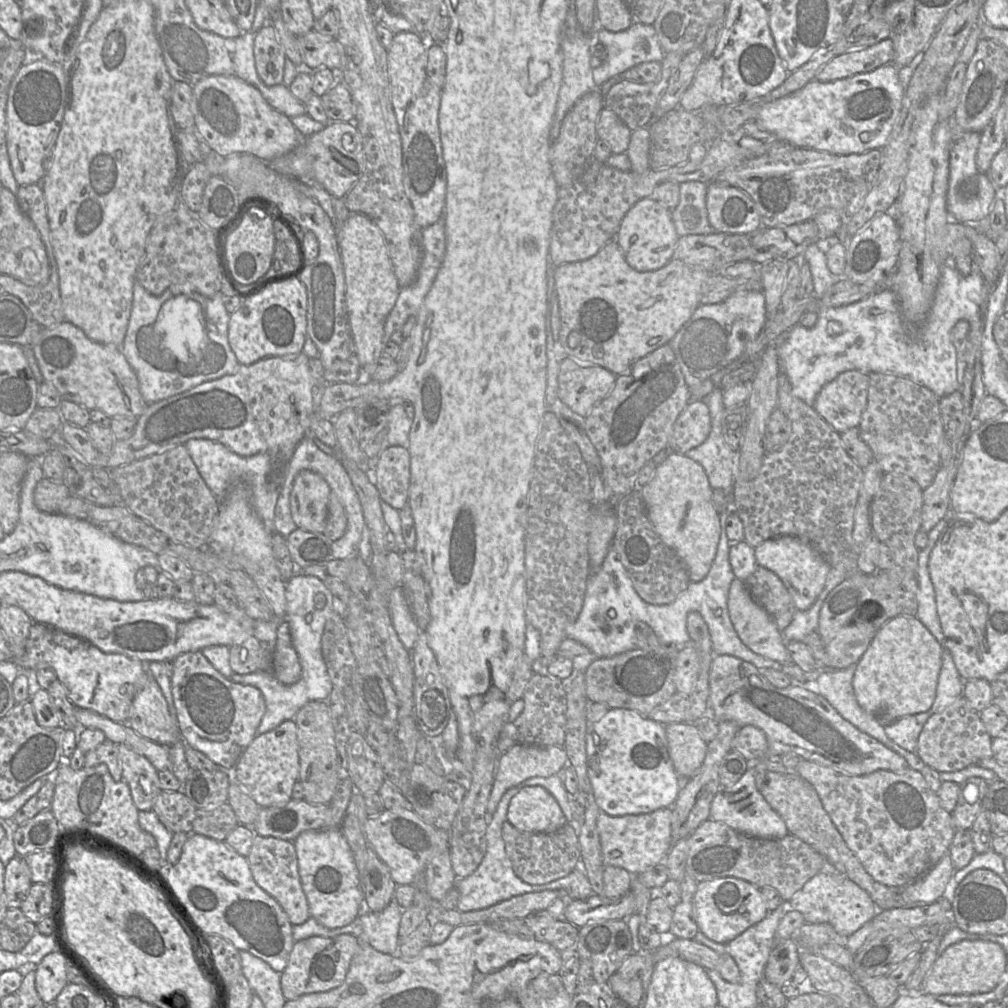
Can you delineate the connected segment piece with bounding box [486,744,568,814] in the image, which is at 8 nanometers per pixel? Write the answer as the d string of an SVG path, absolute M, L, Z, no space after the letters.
M514 745L499 756L486 812L493 814L503 794L530 777L550 777L568 763L562 746Z

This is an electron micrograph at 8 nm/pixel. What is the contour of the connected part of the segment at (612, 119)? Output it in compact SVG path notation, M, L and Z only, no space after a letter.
M602 109L597 120L597 136L609 144L612 154L626 153L631 134L629 127L613 111Z

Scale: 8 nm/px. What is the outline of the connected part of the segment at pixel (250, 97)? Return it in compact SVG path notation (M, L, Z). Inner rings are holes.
M211 75L192 86L195 99L196 130L205 138L209 147L222 156L232 153L249 153L265 162L293 151L302 137L291 122L291 118L270 106L261 92L251 84L235 76Z

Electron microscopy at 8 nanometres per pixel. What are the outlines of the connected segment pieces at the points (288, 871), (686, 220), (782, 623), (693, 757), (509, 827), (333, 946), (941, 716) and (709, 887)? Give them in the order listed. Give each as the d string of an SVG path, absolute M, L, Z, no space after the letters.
M254 835L247 860L256 883L279 903L292 925L303 924L311 917L300 880L296 849L292 841Z
M687 181L679 184L679 187L680 201L671 210L678 236L714 233L706 209L708 183Z
M757 565L744 582L753 599L767 611L778 629L783 631L797 609L782 580L771 570Z
M682 722L665 725L667 751L678 776L692 778L706 756L707 743L695 723Z
M506 820L502 825L502 837L514 874L528 884L546 884L563 878L581 861L577 831L568 823L552 833L526 833Z
M340 934L333 938L311 936L294 942L286 968L280 974L284 998L294 1000L305 994L326 992L339 987L345 980L358 948L359 939L352 934Z
M961 696L926 721L918 738L917 755L938 772L954 772L977 764L981 759L992 757L992 737L979 712Z
M735 877L699 882L692 902L699 930L717 943L729 943L769 913L760 889Z

